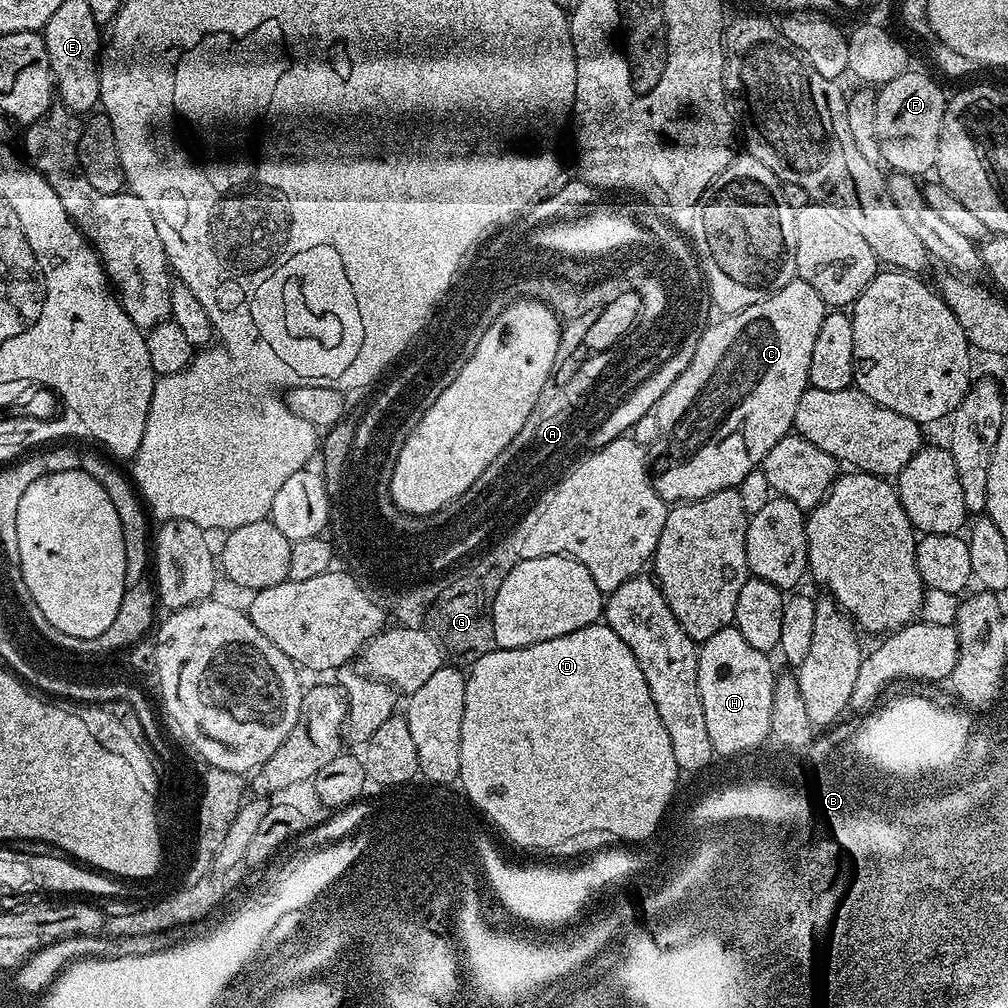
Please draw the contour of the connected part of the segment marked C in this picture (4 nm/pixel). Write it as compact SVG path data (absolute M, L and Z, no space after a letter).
M797 278L786 286L782 286L782 290L770 294L764 300L754 302L754 306L746 306L746 310L721 315L719 317L721 320L717 324L712 324L699 333L700 341L694 358L686 361L685 369L678 374L678 378L674 378L674 382L670 383L654 409L658 418L660 436L650 448L650 475L654 490L665 502L701 500L727 488L736 488L742 482L742 478L746 478L746 474L757 471L758 466L763 465L766 454L770 454L771 448L774 447L774 442L778 442L793 431L794 414L798 410L798 402L802 394L810 387L808 383L810 353L814 350L814 338L818 338L818 329L822 326L822 318L825 314L826 306L822 298L818 298L818 290L814 290L814 286Z

